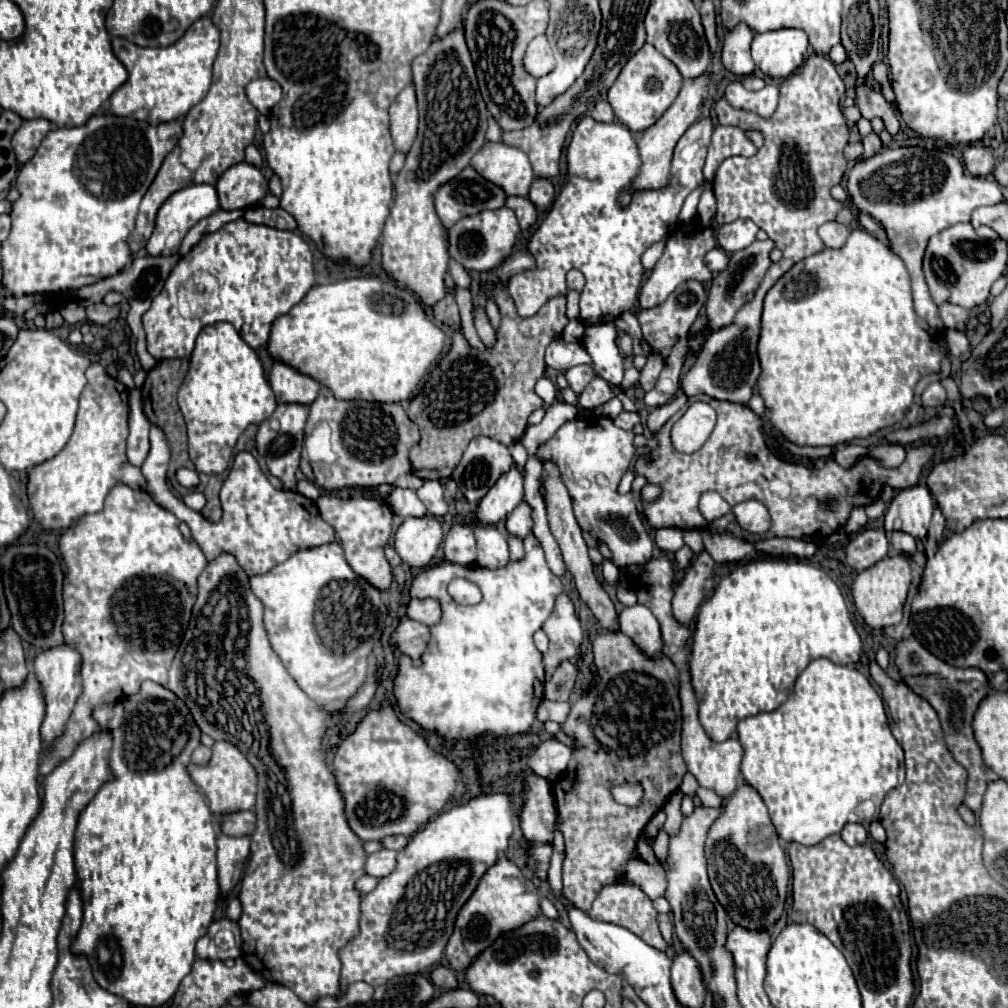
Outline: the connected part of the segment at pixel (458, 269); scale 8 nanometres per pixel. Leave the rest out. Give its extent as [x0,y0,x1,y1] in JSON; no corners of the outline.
[449,258,471,288]

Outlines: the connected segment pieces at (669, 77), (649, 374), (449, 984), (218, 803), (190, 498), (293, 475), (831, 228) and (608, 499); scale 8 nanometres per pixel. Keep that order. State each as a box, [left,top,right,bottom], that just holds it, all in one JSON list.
[[609,44,683,132],[639,352,665,392],[431,966,457,990],[189,742,257,818],[183,492,207,512],[257,404,307,490],[819,222,849,248],[537,416,653,568]]

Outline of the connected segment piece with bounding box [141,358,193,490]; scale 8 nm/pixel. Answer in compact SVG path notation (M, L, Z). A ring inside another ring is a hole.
M175 358L175 360L159 360L157 366L147 374L145 378L145 384L141 388L141 394L143 394L143 412L145 416L149 418L151 424L157 424L165 436L167 436L167 442L171 446L171 462L169 462L169 470L167 470L167 478L171 482L171 486L175 490L181 490L181 486L177 484L175 480L175 472L179 468L193 468L189 456L187 456L187 428L185 428L185 420L179 412L179 406L177 406L177 390L179 390L179 384L183 382L185 378L185 372L189 368L189 360L187 358Z

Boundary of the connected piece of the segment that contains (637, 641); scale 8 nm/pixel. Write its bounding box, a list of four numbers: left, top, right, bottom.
[619,604,663,658]

